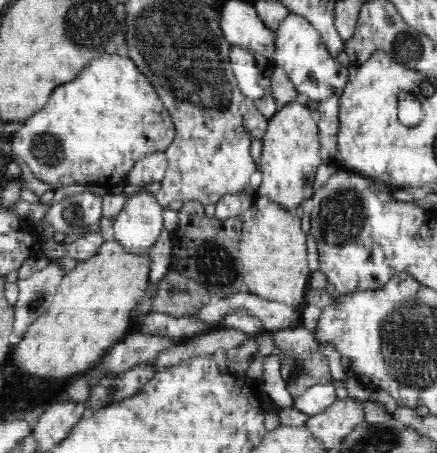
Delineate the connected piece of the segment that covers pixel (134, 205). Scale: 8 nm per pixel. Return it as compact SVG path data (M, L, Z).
M144 186L136 188L135 194L127 198L123 210L113 220L116 240L133 252L147 250L163 230L165 210L157 194L151 194Z

